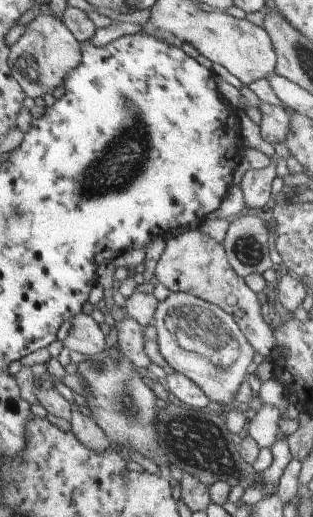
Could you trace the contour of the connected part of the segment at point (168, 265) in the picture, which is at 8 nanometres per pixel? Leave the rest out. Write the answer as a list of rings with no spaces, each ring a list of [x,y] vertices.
[[[196,228],[183,229],[174,237],[166,239],[166,246],[153,269],[153,275],[163,287],[170,292],[191,294],[221,308],[236,321],[243,337],[259,355],[273,355],[274,335],[271,327],[261,318],[266,307],[265,299],[251,291],[243,278],[233,271],[222,245],[213,238]]]

